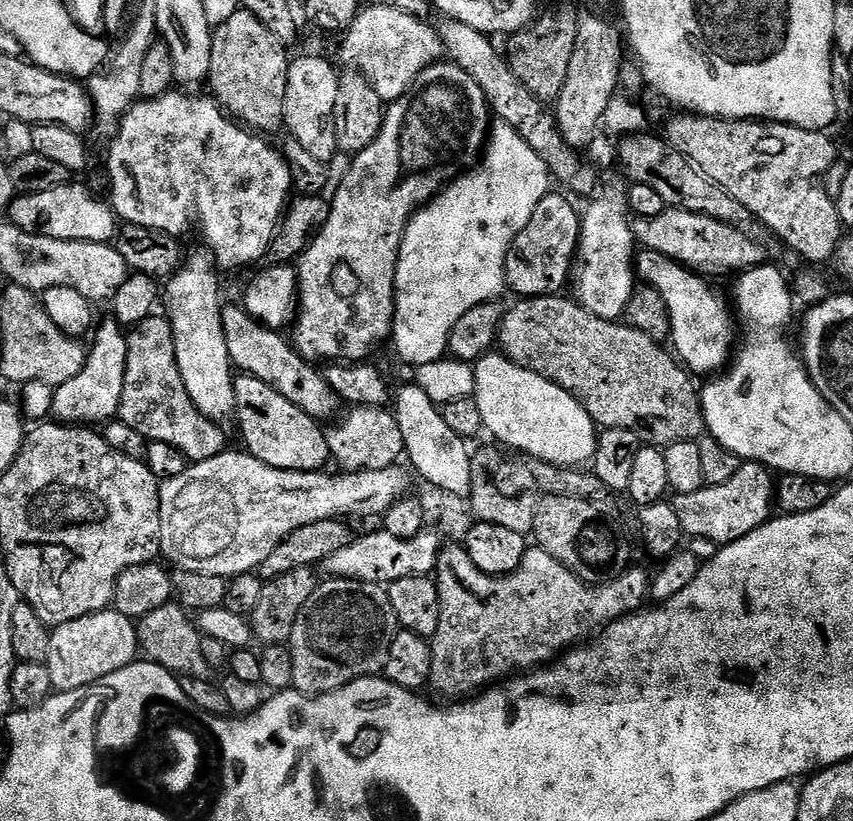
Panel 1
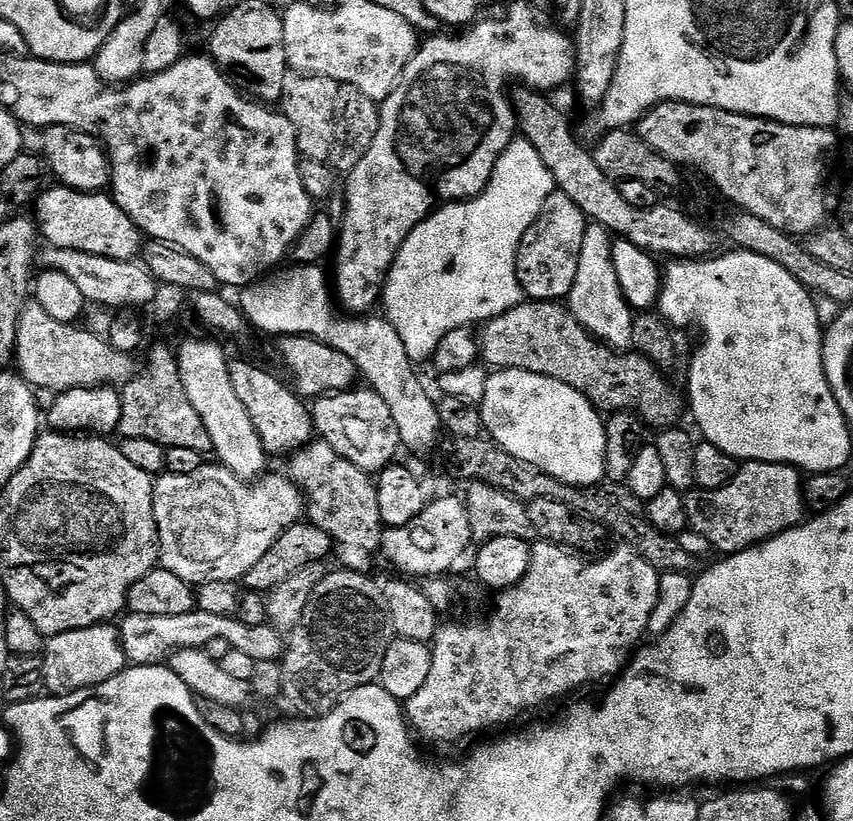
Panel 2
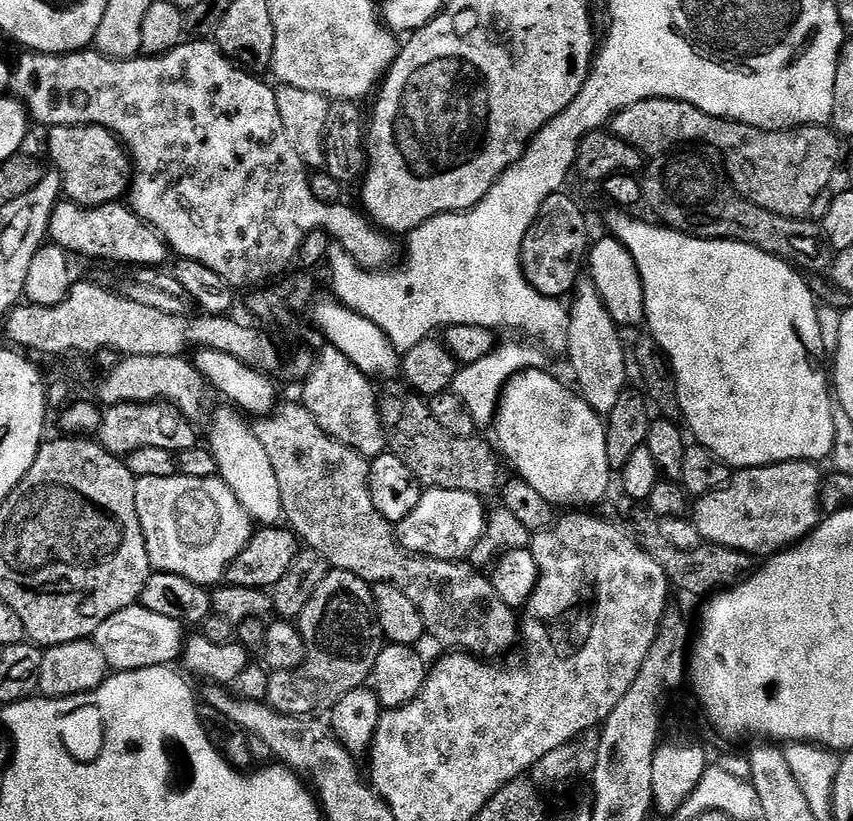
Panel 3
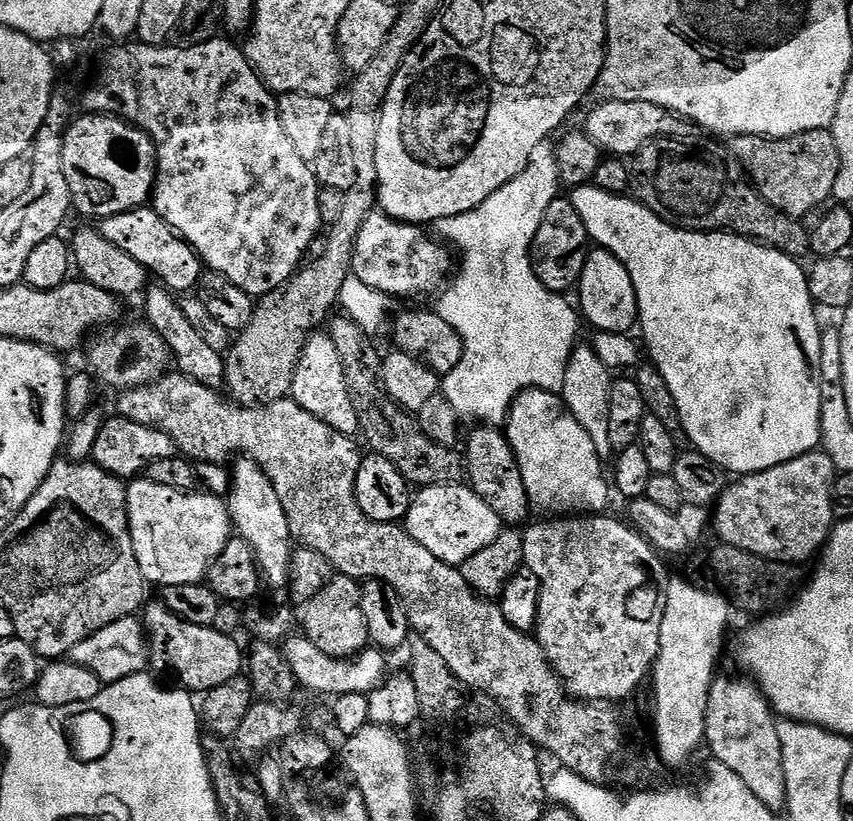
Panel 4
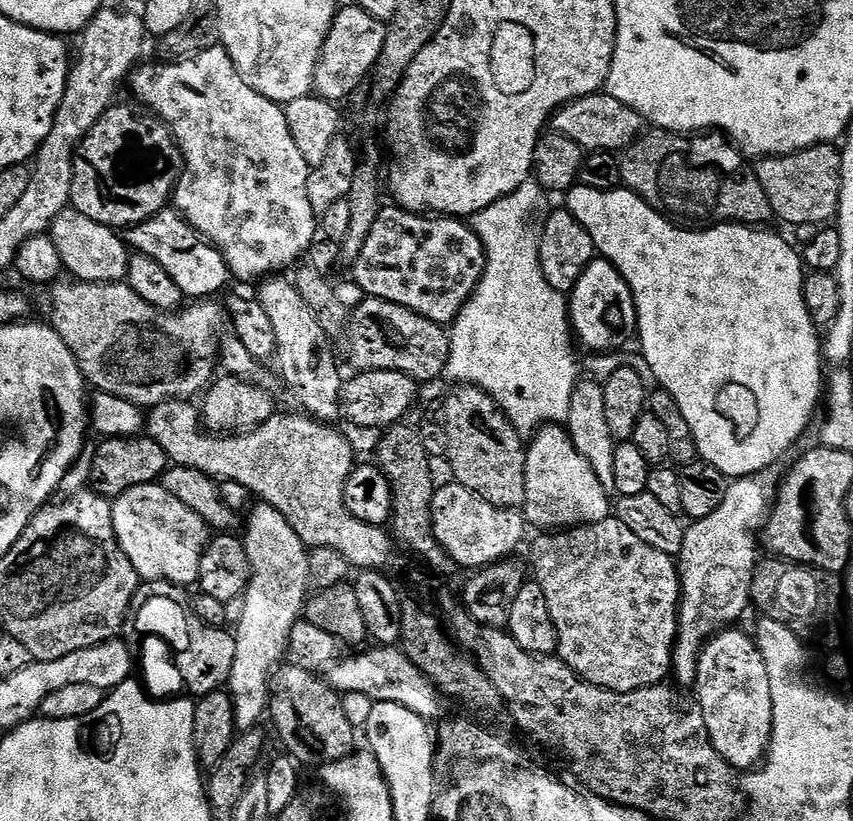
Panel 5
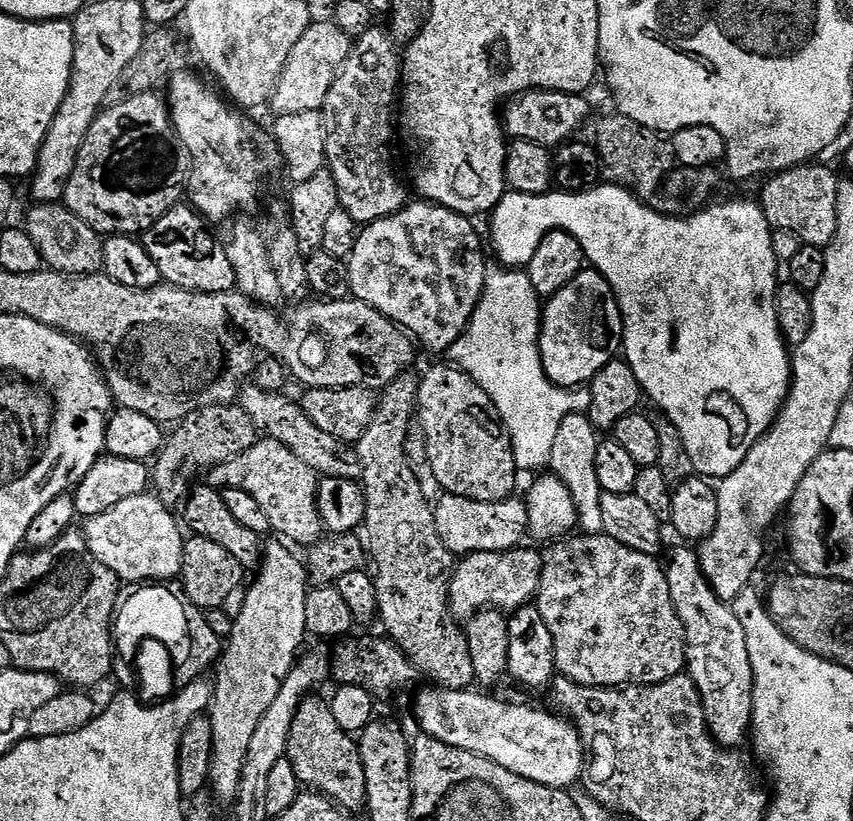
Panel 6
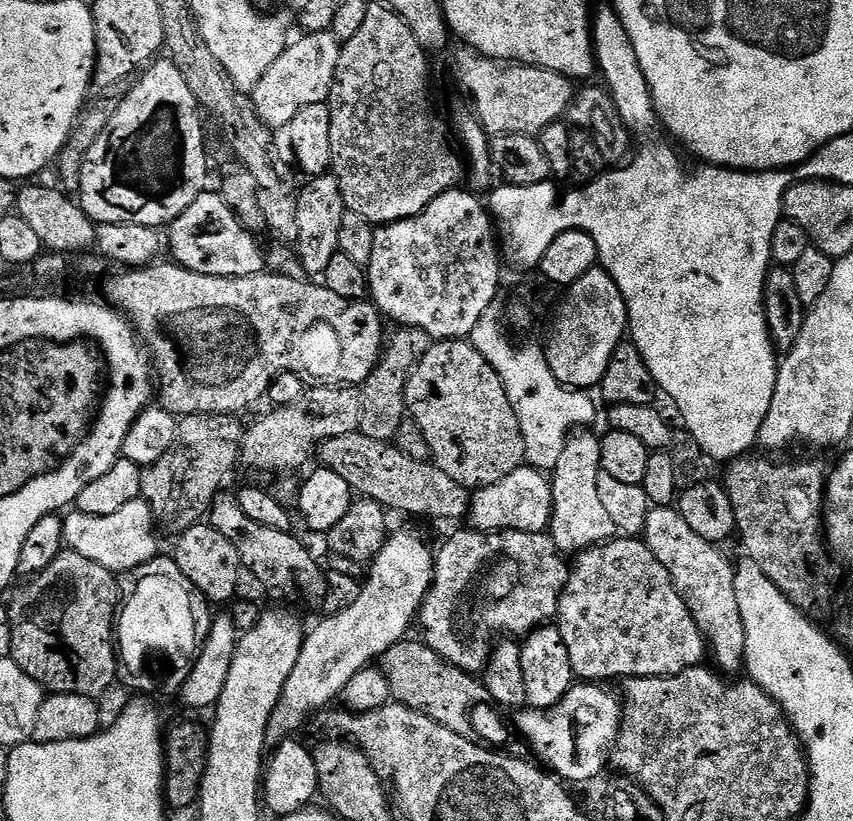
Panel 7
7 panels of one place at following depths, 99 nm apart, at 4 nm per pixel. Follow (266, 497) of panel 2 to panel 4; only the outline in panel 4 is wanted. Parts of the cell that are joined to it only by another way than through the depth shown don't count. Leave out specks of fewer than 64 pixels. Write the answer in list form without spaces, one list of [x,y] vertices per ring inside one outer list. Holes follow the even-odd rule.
[[[136,478],[127,485],[128,525],[134,542],[134,554],[138,558],[140,572],[149,585],[186,586],[201,583],[207,577],[208,567],[226,550],[226,542],[232,539],[232,515],[228,513],[227,503],[221,497],[213,496],[207,490],[184,491],[159,485],[147,478]]]

